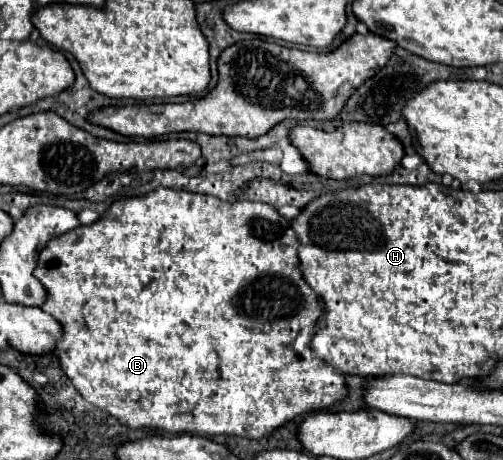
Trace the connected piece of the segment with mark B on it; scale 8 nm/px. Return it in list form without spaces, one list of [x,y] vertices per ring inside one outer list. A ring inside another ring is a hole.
[[[156,188],[144,196],[132,196],[112,202],[108,212],[90,226],[78,226],[72,232],[52,238],[42,254],[38,254],[38,266],[34,276],[46,290],[46,302],[40,306],[62,324],[62,338],[56,342],[56,356],[60,368],[72,380],[82,398],[96,404],[100,410],[112,414],[130,428],[154,426],[168,432],[188,434],[234,434],[244,438],[268,436],[274,428],[286,424],[294,416],[310,414],[340,402],[346,396],[344,374],[334,366],[316,358],[310,350],[314,326],[320,316],[318,296],[304,282],[298,270],[296,234],[290,230],[290,222],[282,218],[274,206],[258,202],[222,202],[210,194],[196,194],[174,188]]]

